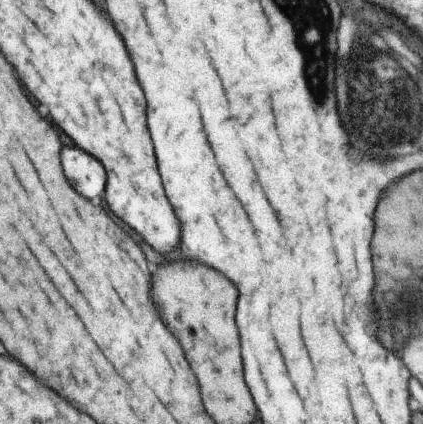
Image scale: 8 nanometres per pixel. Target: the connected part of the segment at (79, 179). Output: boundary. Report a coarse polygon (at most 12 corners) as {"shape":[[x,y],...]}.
{"shape":[[76,146],[62,154],[66,176],[82,196],[104,194],[106,170]]}

